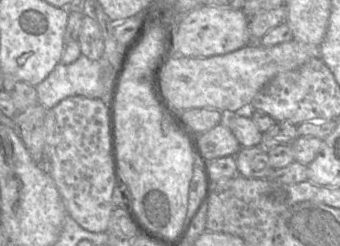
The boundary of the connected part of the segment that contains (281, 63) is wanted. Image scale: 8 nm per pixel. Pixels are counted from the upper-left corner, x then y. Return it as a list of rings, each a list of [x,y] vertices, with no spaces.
[[[296,40],[287,41],[271,47],[263,47],[257,42],[251,42],[245,47],[233,52],[207,58],[183,57],[170,54],[157,68],[154,79],[163,102],[175,113],[192,108],[235,112],[249,104],[256,93],[278,74],[297,69],[312,58],[321,58],[320,46],[306,44]]]

